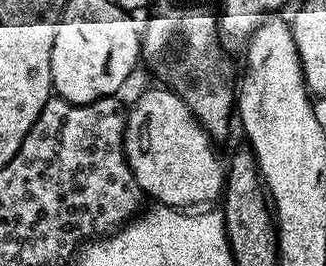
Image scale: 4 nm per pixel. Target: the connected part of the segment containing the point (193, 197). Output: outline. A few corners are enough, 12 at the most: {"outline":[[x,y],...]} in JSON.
{"outline":[[173,89],[126,114],[134,182],[171,207],[226,187],[215,142]]}

